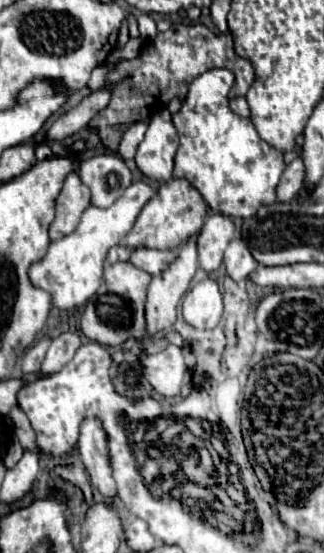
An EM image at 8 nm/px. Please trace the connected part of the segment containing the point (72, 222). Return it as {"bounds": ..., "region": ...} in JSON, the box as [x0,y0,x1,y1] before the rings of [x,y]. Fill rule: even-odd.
{"bounds":[51,173,91,241],"region":[[[77,173],[67,175],[63,191],[55,205],[55,219],[51,223],[51,241],[69,235],[77,227],[83,211],[89,205],[91,205],[91,195],[87,185],[81,183]]]}

